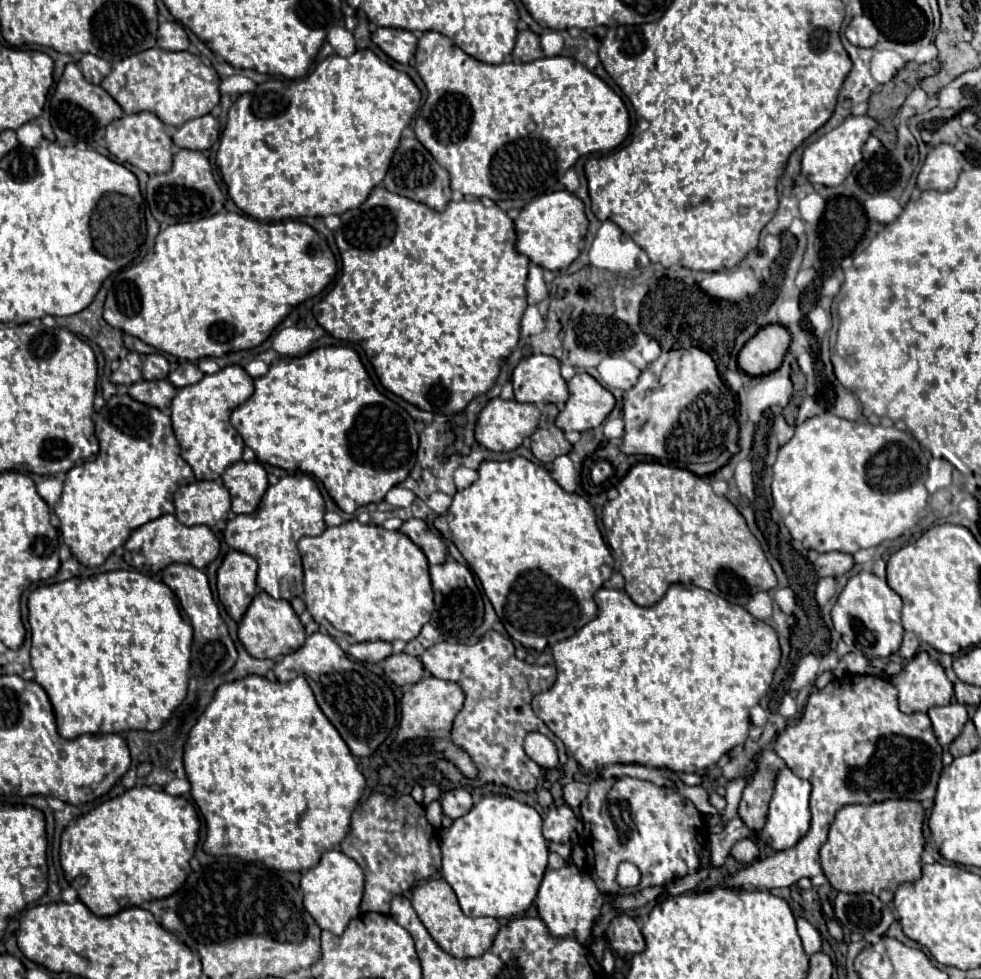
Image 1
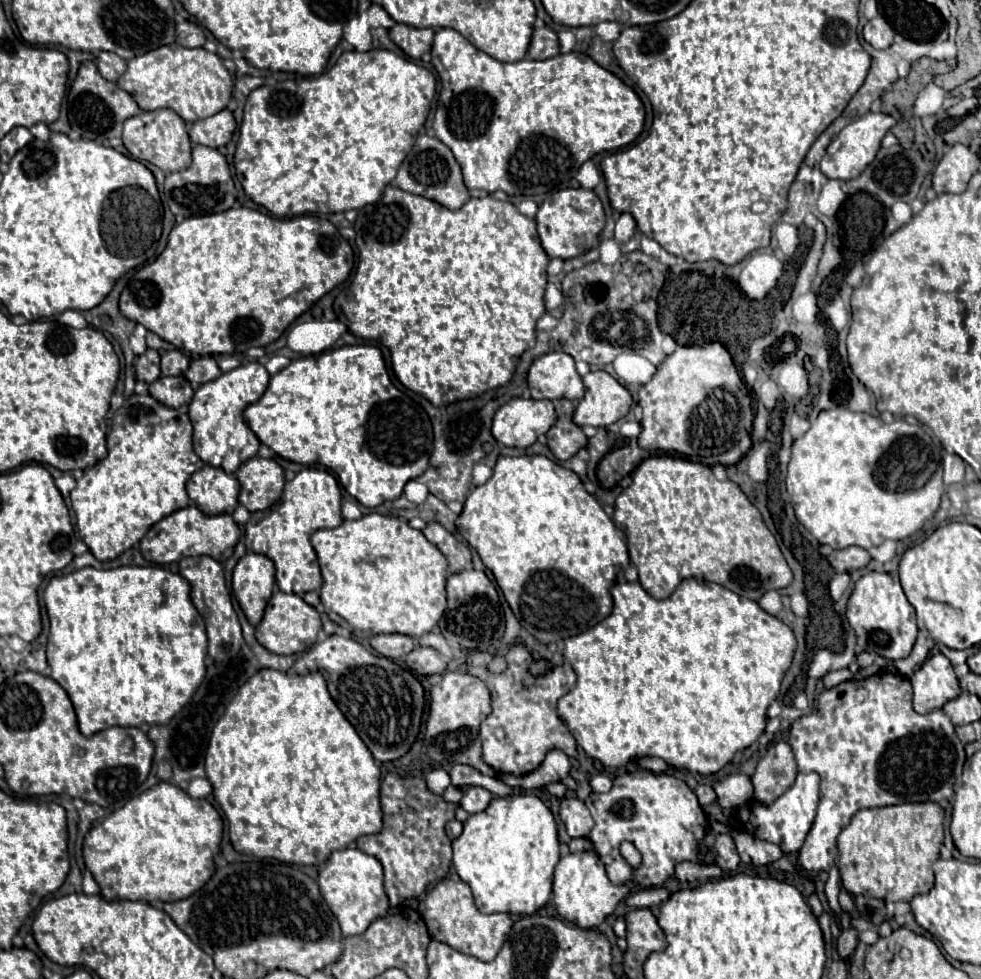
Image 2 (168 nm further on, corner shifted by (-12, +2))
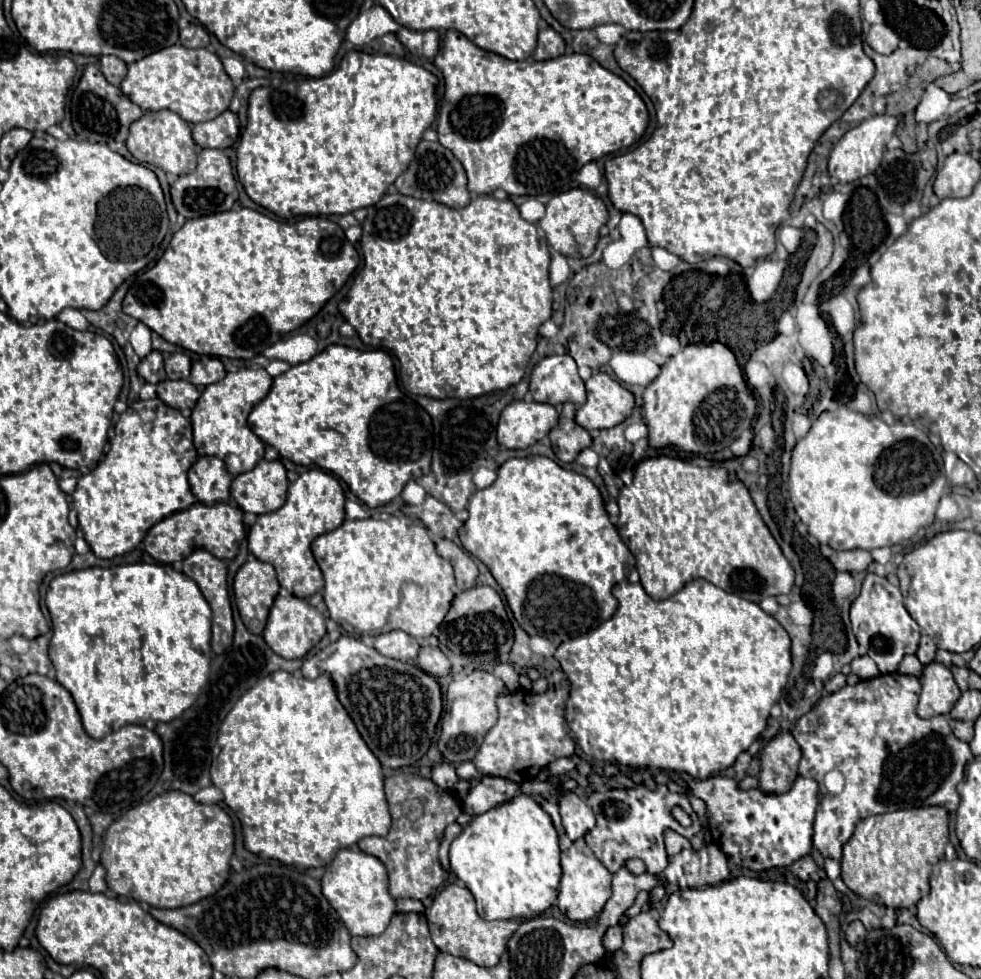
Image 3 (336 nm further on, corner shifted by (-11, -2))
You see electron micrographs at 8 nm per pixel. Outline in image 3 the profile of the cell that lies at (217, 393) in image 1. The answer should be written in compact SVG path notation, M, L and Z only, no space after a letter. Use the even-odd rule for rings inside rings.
M242 368L238 372L226 374L224 380L206 386L190 416L194 426L196 452L200 456L220 456L232 476L252 470L264 458L266 444L250 430L248 414L270 392L270 386L272 376L264 368Z

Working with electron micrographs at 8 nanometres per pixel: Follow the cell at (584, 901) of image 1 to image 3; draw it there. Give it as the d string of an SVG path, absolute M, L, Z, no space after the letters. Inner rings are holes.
M578 838L568 850L562 852L562 882L560 882L560 894L558 894L558 908L562 914L566 914L572 922L588 922L600 914L606 900L612 896L610 882L612 872L594 856L594 852L588 848L584 838Z

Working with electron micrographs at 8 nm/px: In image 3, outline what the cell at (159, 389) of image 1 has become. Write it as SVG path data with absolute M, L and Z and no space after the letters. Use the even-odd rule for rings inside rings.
M164 380L156 384L156 390L158 390L158 398L176 410L194 408L196 400L200 398L198 388L186 380Z

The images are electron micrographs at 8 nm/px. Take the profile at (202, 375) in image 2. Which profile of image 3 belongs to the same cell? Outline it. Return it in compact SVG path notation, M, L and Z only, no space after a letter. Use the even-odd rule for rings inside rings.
M200 356L200 360L192 364L190 382L200 388L200 386L208 386L208 384L218 382L218 380L222 380L224 376L226 376L224 364L222 364L218 358Z

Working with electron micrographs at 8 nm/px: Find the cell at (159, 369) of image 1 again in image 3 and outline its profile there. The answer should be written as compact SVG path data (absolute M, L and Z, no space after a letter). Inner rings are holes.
M183 352L170 354L164 362L166 375L170 380L188 380L192 367L191 359Z

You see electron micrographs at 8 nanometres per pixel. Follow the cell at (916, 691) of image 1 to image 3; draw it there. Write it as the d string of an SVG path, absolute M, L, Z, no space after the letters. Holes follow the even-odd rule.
M932 662L924 668L920 678L922 694L918 702L918 716L932 718L938 714L948 714L956 700L960 698L960 688L954 682L950 668L940 662Z

